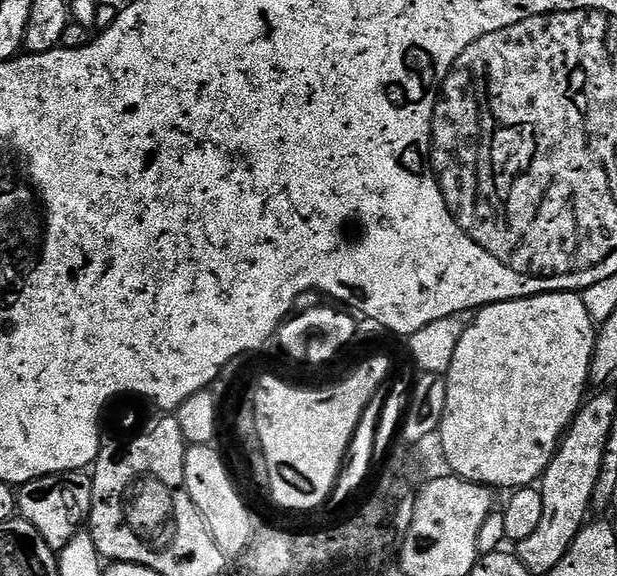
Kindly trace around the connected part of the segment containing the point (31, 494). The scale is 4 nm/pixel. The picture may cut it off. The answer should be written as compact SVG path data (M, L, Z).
M86 473L50 474L29 480L17 490L17 514L37 528L45 544L56 552L84 529L91 512L91 479Z

